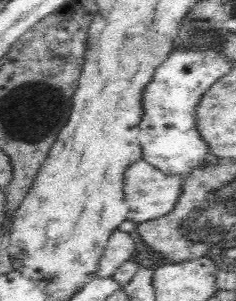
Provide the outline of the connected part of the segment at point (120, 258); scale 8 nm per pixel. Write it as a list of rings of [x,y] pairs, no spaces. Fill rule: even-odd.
[[[119,228],[112,232],[109,237],[106,249],[102,255],[98,268],[97,278],[112,277],[112,273],[121,267],[126,261],[137,256],[134,249],[134,240],[126,231]]]

